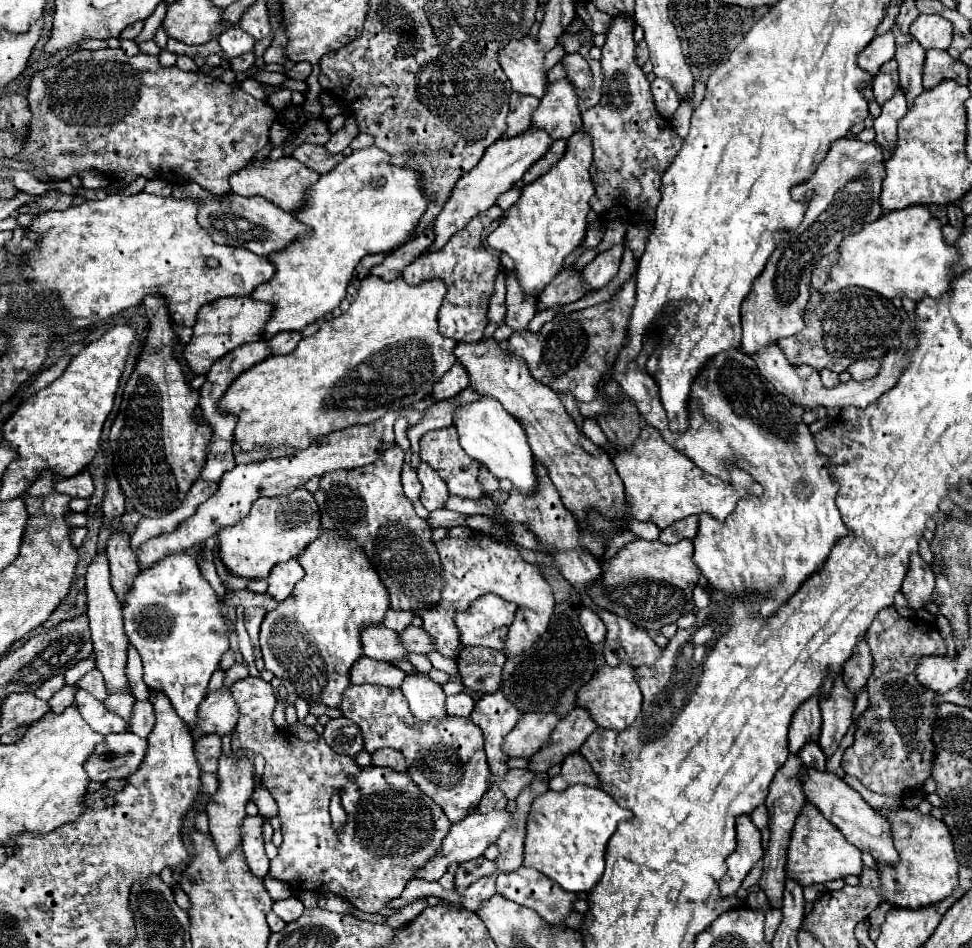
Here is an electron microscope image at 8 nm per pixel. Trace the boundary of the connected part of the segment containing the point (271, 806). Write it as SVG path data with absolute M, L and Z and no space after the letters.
M263 785L255 789L251 801L257 805L261 817L265 817L265 819L273 819L273 817L277 815L277 805L275 805L273 797L267 793L267 789L263 789Z

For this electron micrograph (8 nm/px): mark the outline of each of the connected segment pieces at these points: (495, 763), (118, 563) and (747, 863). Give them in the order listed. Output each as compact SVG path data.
M495 691L491 695L483 695L469 715L469 719L483 731L485 737L485 753L489 759L491 773L503 777L509 773L509 757L501 749L505 735L517 725L523 711L503 693Z
M113 533L109 537L109 545L105 553L111 567L111 587L119 597L119 601L123 601L125 595L131 591L133 579L139 573L137 557L133 557L133 551L129 549L129 535Z
M739 817L737 819L737 849L733 851L733 855L727 857L725 861L727 873L719 881L721 897L733 895L761 857L763 857L763 847L761 847L759 829L751 823L751 817Z

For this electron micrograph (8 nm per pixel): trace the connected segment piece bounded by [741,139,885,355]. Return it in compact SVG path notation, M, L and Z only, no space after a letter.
M859 139L835 141L825 159L817 165L817 171L809 183L791 189L795 199L803 199L811 189L815 197L811 199L805 219L769 257L763 273L755 279L749 297L741 305L741 349L747 355L757 355L759 351L775 345L781 337L791 337L805 329L803 309L809 301L809 275L815 263L839 247L839 243L863 225L875 221L881 215L879 193L885 179L885 159L879 143L863 143Z

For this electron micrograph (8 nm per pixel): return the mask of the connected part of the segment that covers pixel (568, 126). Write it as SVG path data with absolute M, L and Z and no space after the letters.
M565 77L549 85L541 105L533 113L533 127L545 129L553 139L569 139L575 131L581 129L581 111L579 111L579 97L575 85Z

